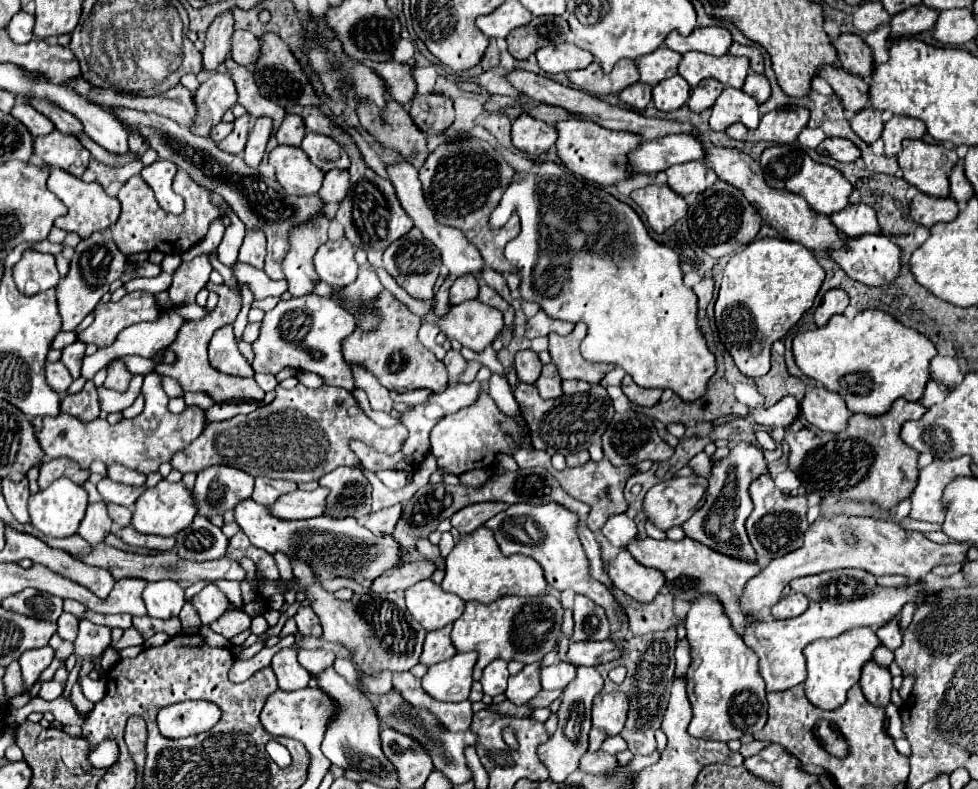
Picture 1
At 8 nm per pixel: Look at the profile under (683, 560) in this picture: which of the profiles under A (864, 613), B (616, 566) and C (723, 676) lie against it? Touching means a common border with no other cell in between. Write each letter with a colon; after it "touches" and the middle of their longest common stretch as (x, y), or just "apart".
A: touches (745, 628)
B: touches (645, 565)
C: touches (724, 611)

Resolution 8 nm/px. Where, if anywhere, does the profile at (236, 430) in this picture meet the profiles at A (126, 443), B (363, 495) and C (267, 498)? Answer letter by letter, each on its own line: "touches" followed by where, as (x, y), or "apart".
A: touches (189, 443)
B: touches (336, 468)
C: touches (276, 478)

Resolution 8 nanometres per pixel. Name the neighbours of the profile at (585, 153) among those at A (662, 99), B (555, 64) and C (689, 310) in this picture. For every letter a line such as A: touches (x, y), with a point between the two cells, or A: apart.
A: apart
B: apart
C: touches (582, 178)

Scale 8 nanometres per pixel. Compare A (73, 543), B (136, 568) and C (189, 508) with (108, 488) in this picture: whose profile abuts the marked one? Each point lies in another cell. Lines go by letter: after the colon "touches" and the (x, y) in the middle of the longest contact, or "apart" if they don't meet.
A: apart
B: apart
C: touches (138, 497)

